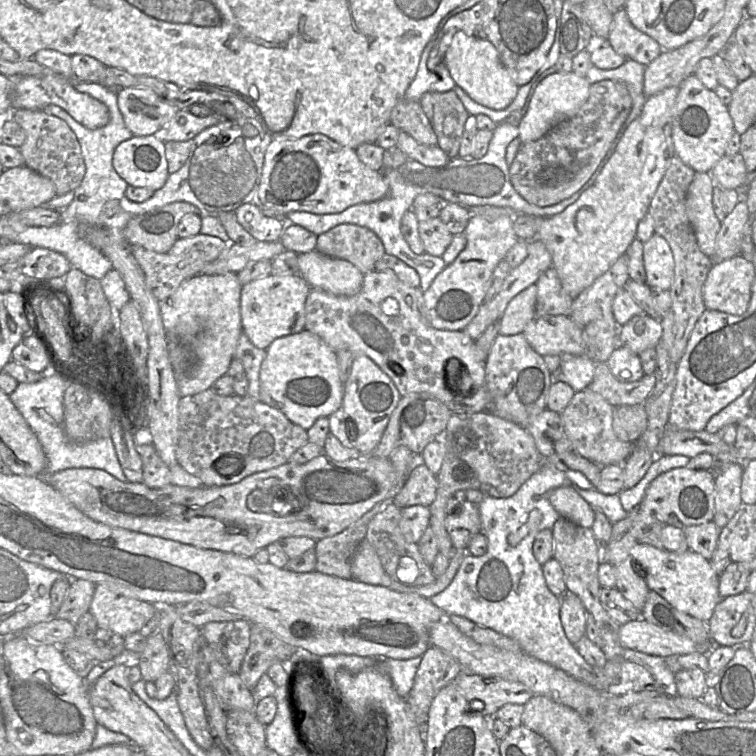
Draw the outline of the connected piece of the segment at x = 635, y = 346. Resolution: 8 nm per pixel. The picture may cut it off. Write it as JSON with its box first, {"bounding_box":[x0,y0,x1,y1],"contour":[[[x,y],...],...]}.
{"bounding_box":[618,312,661,355],"contour":[[[646,312],[633,316],[618,330],[618,344],[638,355],[648,348],[655,348],[661,337],[660,318],[652,317]]]}

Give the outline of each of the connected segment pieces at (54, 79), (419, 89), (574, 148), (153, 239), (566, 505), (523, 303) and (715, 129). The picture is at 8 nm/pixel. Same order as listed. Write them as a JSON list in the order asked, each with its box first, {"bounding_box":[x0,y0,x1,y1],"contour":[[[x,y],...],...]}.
[{"bounding_box":[11,75,110,130],"contour":[[[61,75],[11,76],[11,110],[43,110],[47,105],[56,105],[65,110],[84,127],[94,130],[105,126],[110,119],[107,106],[88,94],[78,92],[69,78]]]},{"bounding_box":[405,16,456,101],"contour":[[[445,16],[441,20],[440,28],[437,28],[432,41],[429,41],[425,46],[420,58],[417,74],[405,93],[406,99],[420,101],[420,98],[426,92],[447,92],[456,86],[445,63],[440,63],[434,70],[429,70],[427,67],[427,61],[436,43],[438,32],[441,32],[449,19],[450,16]]]},{"bounding_box":[509,80,632,207],"contour":[[[602,80],[591,84],[588,99],[573,117],[558,123],[538,140],[521,142],[515,159],[509,165],[510,181],[514,189],[527,202],[539,207],[551,206],[572,196],[590,179],[606,156],[631,106],[632,98],[623,83]]]},{"bounding_box":[122,202,199,253],"contour":[[[173,202],[133,217],[122,234],[129,245],[166,253],[178,239],[177,226],[181,218],[189,213],[199,214],[199,211],[187,202]]]},{"bounding_box":[548,486,595,528],"contour":[[[563,486],[550,490],[548,499],[560,518],[586,528],[591,528],[595,513],[593,508],[571,486]]]},{"bounding_box":[499,284,537,334],"contour":[[[531,284],[514,296],[500,318],[499,334],[522,333],[525,326],[536,316],[537,285]]]},{"bounding_box":[672,74,734,173],"contour":[[[694,74],[685,78],[679,85],[673,109],[672,139],[675,154],[695,172],[709,173],[714,165],[726,155],[726,147],[734,133],[734,124],[728,106],[724,105],[716,93],[706,88]]]}]

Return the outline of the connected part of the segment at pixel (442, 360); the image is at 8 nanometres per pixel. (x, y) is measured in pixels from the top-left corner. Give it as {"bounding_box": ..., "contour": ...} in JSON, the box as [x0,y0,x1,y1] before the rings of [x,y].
{"bounding_box":[305,270,491,413],"contour":[[[372,270],[364,274],[361,290],[353,296],[337,296],[319,289],[311,289],[305,303],[305,329],[319,336],[334,351],[348,349],[354,356],[366,355],[391,379],[401,397],[411,393],[427,393],[444,403],[452,413],[475,413],[491,410],[491,397],[486,386],[485,379],[485,354],[477,347],[463,330],[450,331],[440,330],[428,325],[422,317],[421,306],[423,292],[420,287],[410,287],[402,282],[393,271],[378,272]]]}

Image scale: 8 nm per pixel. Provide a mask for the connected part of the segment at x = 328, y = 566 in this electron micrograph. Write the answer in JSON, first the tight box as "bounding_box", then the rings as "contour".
{"bounding_box":[315,501,390,579],"contour":[[[390,501],[377,503],[357,521],[342,532],[316,541],[315,571],[336,576],[343,579],[352,579],[351,560],[358,546],[365,539],[370,520],[379,513]]]}

